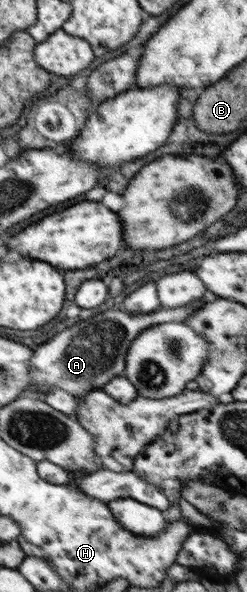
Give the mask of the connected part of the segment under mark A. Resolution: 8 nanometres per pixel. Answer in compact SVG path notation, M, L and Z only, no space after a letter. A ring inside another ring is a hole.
M207 292L202 299L192 303L173 308L158 308L147 315L130 315L124 311L104 311L94 315L92 319L86 319L66 331L60 331L54 335L48 343L40 345L29 361L31 386L35 389L49 390L58 387L64 393L70 393L72 397L86 396L92 389L100 389L112 378L122 375L125 371L126 354L129 353L129 345L140 332L162 323L184 323L205 301L216 300L218 297Z

